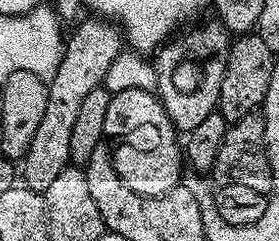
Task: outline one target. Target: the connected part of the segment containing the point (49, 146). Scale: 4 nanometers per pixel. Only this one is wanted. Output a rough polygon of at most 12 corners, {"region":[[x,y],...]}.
{"region":[[86,17],[65,39],[48,105],[20,160],[45,192],[71,165],[80,103],[124,48],[115,23]]}

